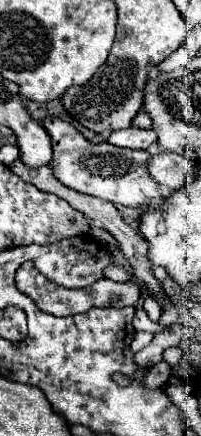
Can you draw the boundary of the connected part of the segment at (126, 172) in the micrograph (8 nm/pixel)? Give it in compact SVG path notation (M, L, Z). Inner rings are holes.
M44 118L44 128L52 138L54 176L64 186L130 208L150 206L152 200L164 198L164 194L158 190L158 182L148 172L150 154L146 150L128 150L106 142L92 144L76 128L60 118Z

